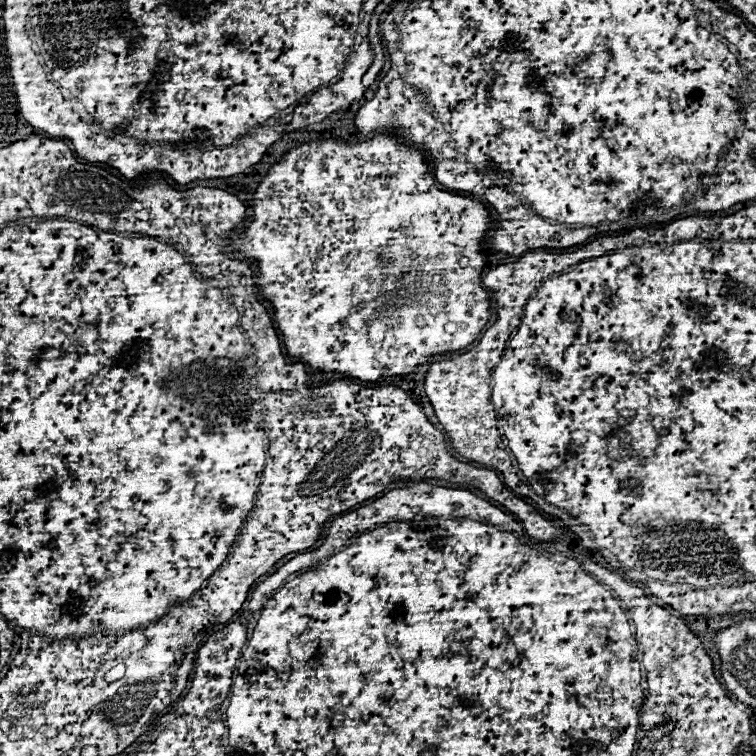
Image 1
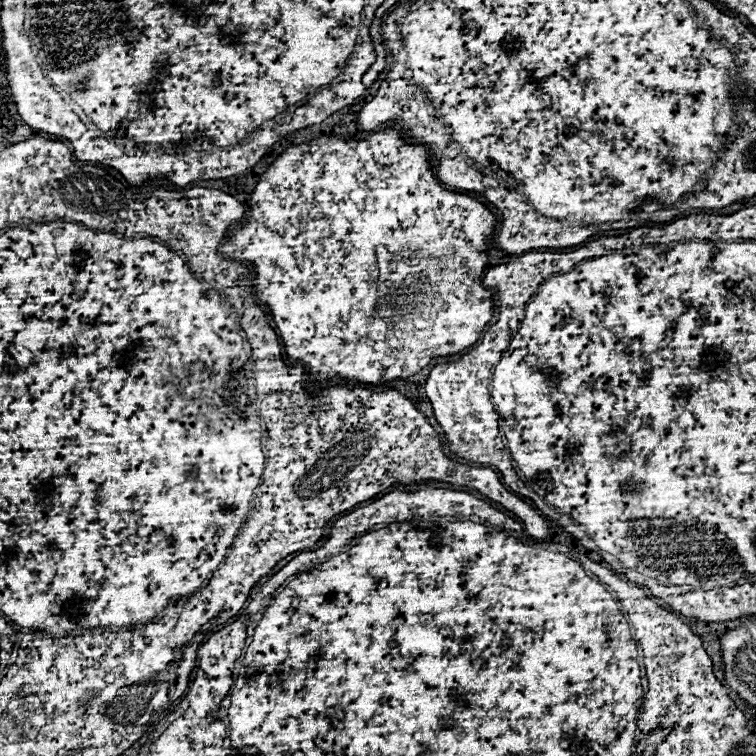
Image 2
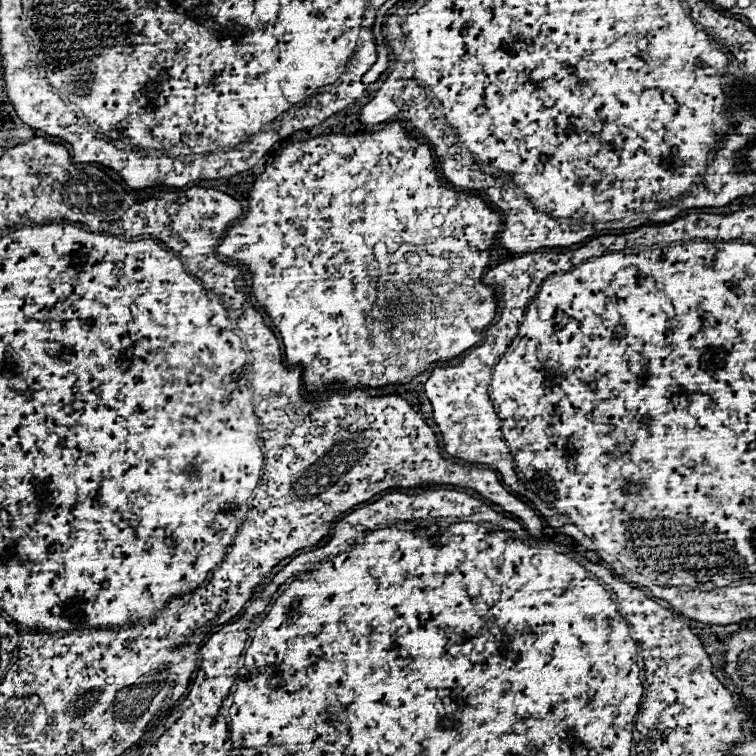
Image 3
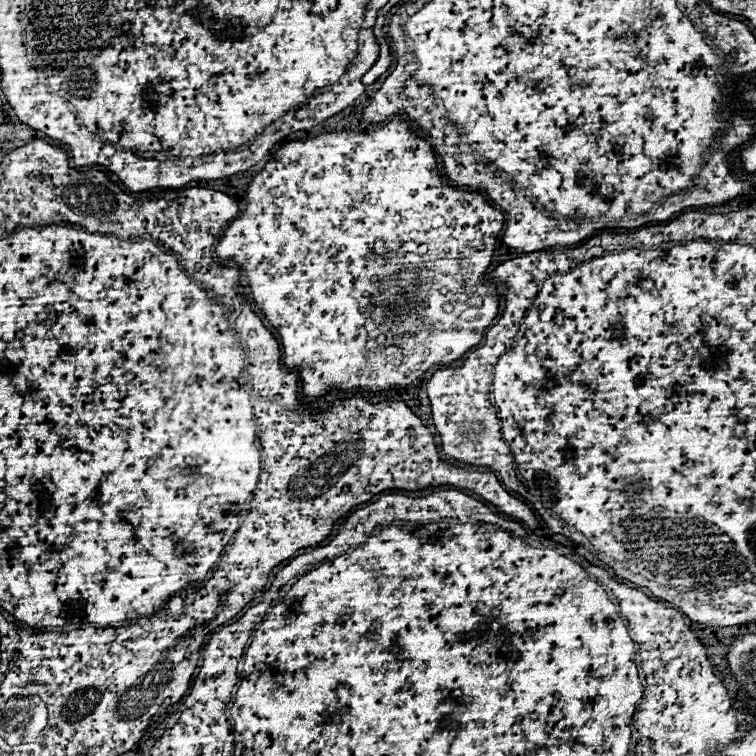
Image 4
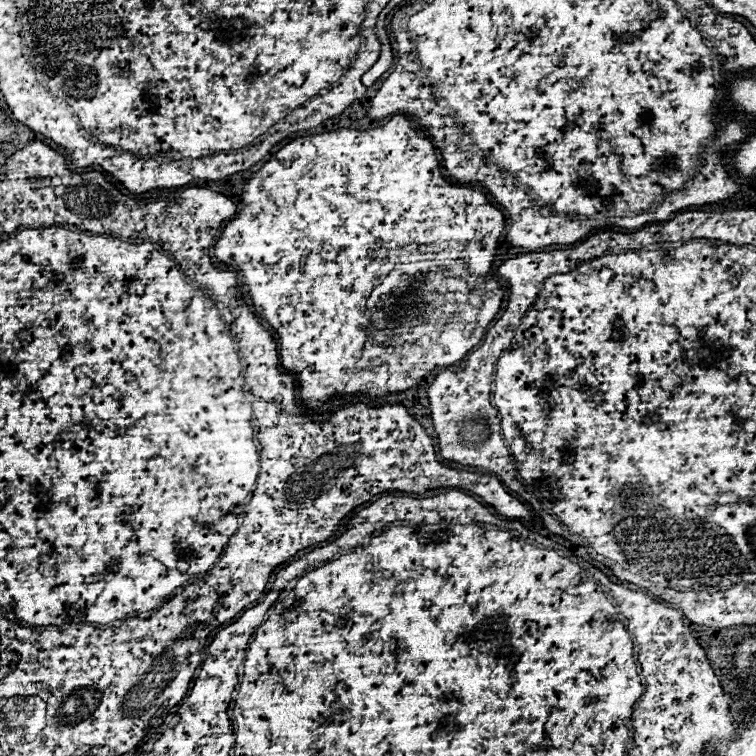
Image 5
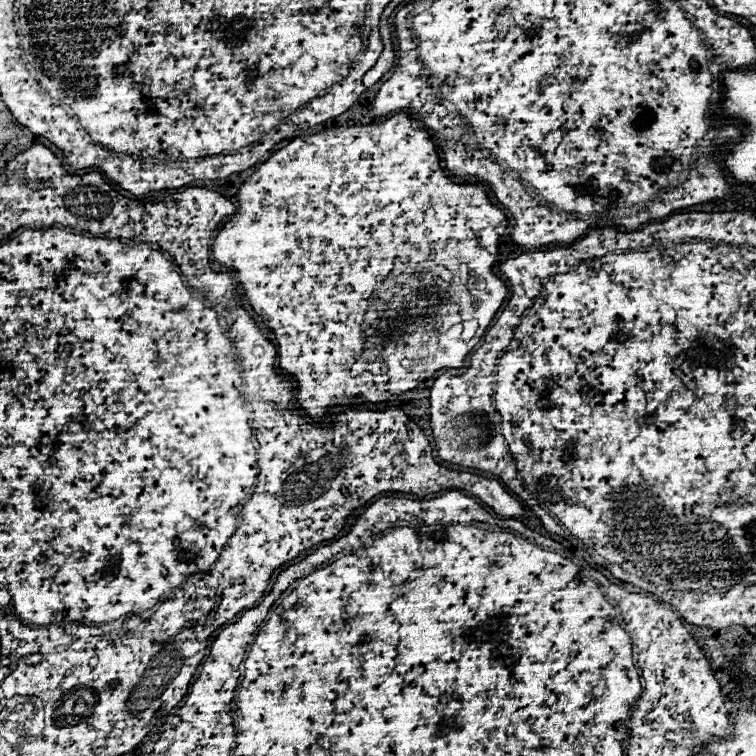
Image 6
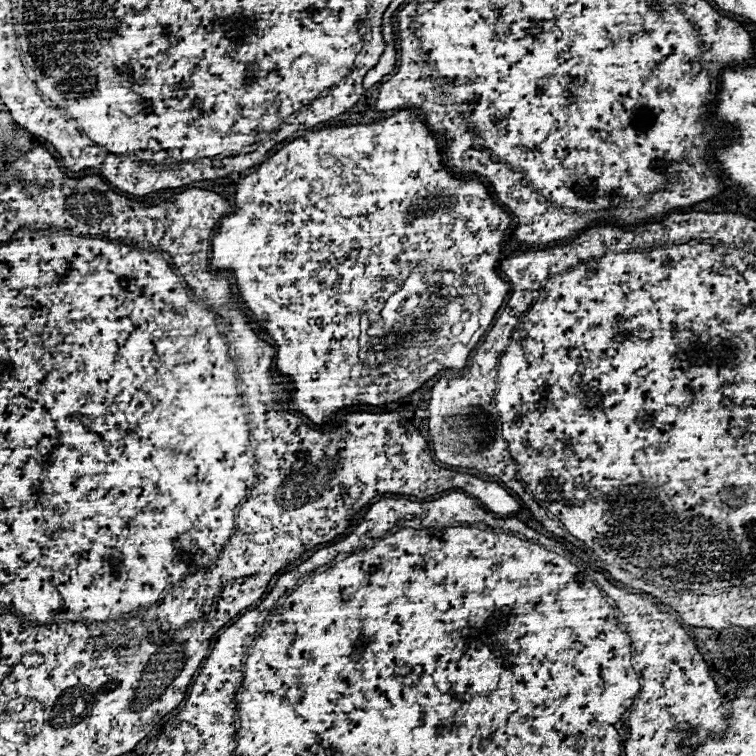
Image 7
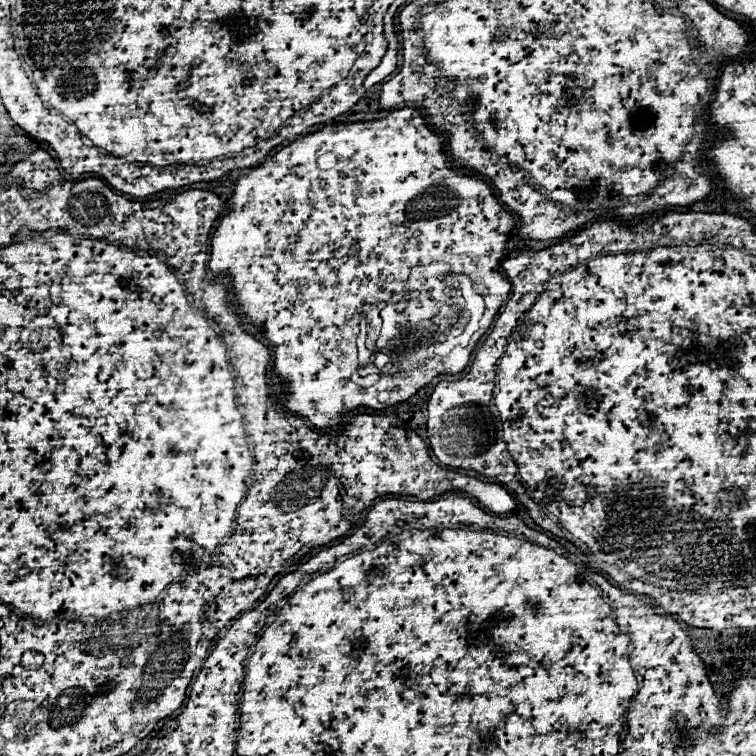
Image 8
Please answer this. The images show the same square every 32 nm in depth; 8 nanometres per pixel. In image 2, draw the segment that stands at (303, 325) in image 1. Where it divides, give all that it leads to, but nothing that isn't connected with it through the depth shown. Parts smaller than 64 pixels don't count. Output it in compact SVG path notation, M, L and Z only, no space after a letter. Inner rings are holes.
M398 126L386 128L386 130L376 132L376 134L370 134L370 136L362 138L362 142L358 142L358 140L344 140L344 138L336 138L336 136L322 136L322 138L310 140L310 142L306 142L306 144L298 144L298 146L288 148L288 150L282 152L282 156L262 174L260 182L258 182L256 188L254 188L254 194L252 194L252 200L250 200L250 208L252 208L250 218L244 222L244 226L236 228L236 230L230 234L228 242L220 248L220 252L226 254L226 256L232 256L232 260L246 262L246 264L252 264L252 266L254 266L254 272L256 272L256 282L254 282L256 296L258 296L260 304L266 304L266 306L268 306L268 310L270 310L270 314L272 314L272 320L274 320L274 324L276 324L276 328L280 330L280 336L282 336L282 340L284 340L286 354L288 354L290 362L308 366L308 380L310 380L310 382L326 382L326 378L328 378L328 380L332 380L332 378L342 378L342 380L346 380L346 382L358 382L358 380L360 380L360 382L366 382L366 384L386 384L386 382L398 380L398 378L400 378L400 380L406 380L408 376L412 376L412 374L416 374L420 368L424 368L432 358L436 358L436 320L446 320L446 322L444 322L444 356L450 356L450 354L456 354L456 352L460 352L460 350L472 346L472 344L480 338L484 326L486 326L486 324L490 322L490 318L492 318L492 292L490 292L488 288L484 288L484 284L482 284L482 272L484 272L484 268L486 268L486 264L488 264L488 254L482 254L482 252L486 252L486 250L490 248L490 240L492 240L492 234L494 234L494 230L496 230L498 218L496 218L480 200L470 198L470 196L464 196L464 194L458 194L458 192L452 192L452 190L446 190L446 188L438 182L438 178L432 174L432 170L430 170L428 150L426 150L424 146L418 146L418 144L408 144L408 142L402 138Z

